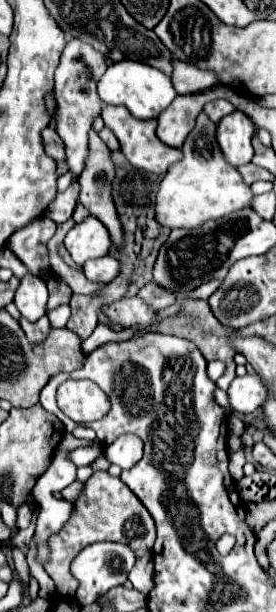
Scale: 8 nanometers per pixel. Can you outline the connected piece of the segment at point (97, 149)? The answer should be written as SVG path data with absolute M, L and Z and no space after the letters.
M95 129L89 131L89 159L87 167L79 177L81 193L79 203L89 209L93 217L97 217L107 229L113 239L113 245L121 245L123 241L123 229L117 215L117 209L111 199L111 183L115 177L115 167L109 157L109 149L101 141L101 137L95 133Z

